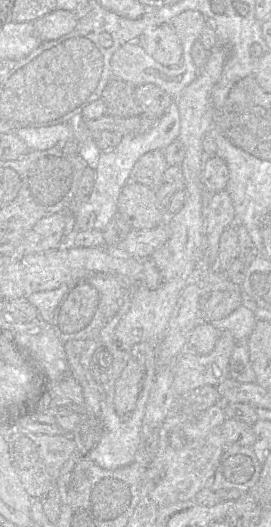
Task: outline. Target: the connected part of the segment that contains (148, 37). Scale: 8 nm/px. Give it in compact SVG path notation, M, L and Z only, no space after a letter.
M170 24L147 29L136 41L147 54L161 65L172 67L181 64L183 47Z

